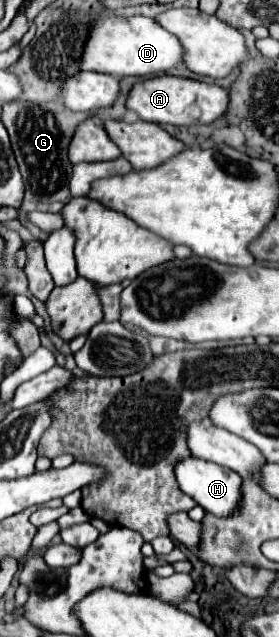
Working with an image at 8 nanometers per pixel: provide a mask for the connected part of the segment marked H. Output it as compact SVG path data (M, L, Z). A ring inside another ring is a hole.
M189 455L189 457L177 461L175 477L177 477L179 489L185 495L195 499L205 511L215 513L217 517L231 515L237 509L237 505L239 505L239 499L241 499L241 477L235 471L231 471L231 469L227 469L223 465L217 465L213 461L205 461L205 459Z

